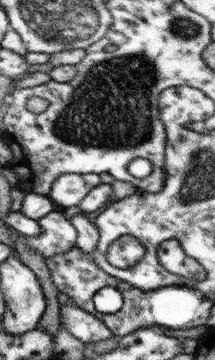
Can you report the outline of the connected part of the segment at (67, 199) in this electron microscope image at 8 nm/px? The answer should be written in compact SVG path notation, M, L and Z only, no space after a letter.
M72 174L72 175L61 175L52 182L49 188L47 198L54 204L59 205L62 208L69 208L77 206L83 199L87 192L101 184L97 175L94 174Z

